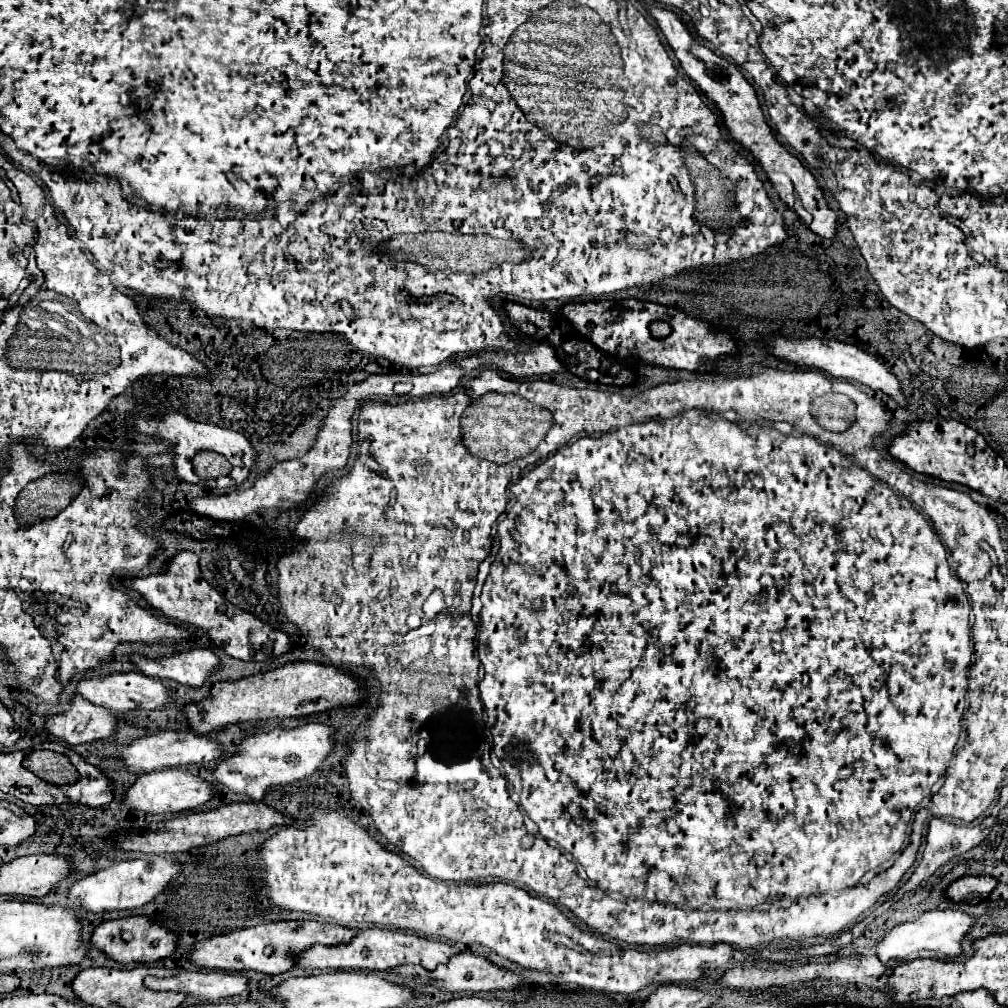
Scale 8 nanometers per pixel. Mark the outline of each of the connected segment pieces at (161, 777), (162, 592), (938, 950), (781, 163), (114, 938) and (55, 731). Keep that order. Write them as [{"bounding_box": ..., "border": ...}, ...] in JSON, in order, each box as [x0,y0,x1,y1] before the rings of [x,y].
[{"bounding_box":[121,768,213,814],"border":[[[167,768],[167,770],[155,770],[139,776],[139,780],[127,788],[121,804],[131,810],[163,814],[163,812],[181,812],[181,810],[199,808],[211,796],[213,796],[213,788],[201,776],[193,776],[191,772],[183,772],[177,768]]]},{"bounding_box":[121,552,291,660],"border":[[[179,552],[165,564],[163,572],[145,578],[123,578],[121,584],[125,588],[137,590],[151,608],[159,610],[167,618],[203,630],[213,644],[223,646],[225,642],[225,652],[233,658],[265,660],[269,656],[279,656],[291,648],[291,640],[285,632],[275,630],[269,624],[261,622],[257,616],[233,606],[213,586],[209,586],[199,572],[199,556],[193,552]]]},{"bounding_box":[875,910,973,964],"border":[[[931,910],[925,912],[921,918],[913,920],[913,922],[903,922],[897,924],[893,930],[889,930],[877,944],[875,944],[875,952],[877,958],[887,964],[889,960],[915,960],[915,958],[925,958],[925,954],[929,956],[937,956],[937,958],[953,958],[961,954],[961,940],[963,936],[969,932],[969,928],[973,926],[973,918],[965,912],[959,910]]]},{"bounding_box":[645,6,837,238],"border":[[[645,6],[649,10],[649,14],[657,20],[661,32],[665,34],[669,46],[673,48],[675,56],[681,62],[681,68],[685,70],[685,74],[691,78],[691,82],[695,82],[701,92],[715,102],[715,106],[721,110],[725,126],[731,134],[731,138],[741,144],[745,150],[749,150],[755,160],[761,164],[761,170],[767,174],[769,182],[773,184],[773,188],[777,190],[779,198],[793,210],[797,212],[797,216],[819,236],[825,238],[833,238],[835,236],[835,222],[837,222],[837,214],[827,206],[823,192],[815,180],[815,176],[799,162],[797,156],[793,156],[791,152],[787,152],[787,148],[773,136],[771,128],[765,122],[765,116],[759,108],[759,100],[757,94],[753,90],[753,86],[745,80],[745,76],[739,72],[739,68],[731,62],[727,62],[725,58],[717,56],[715,52],[711,52],[707,46],[703,46],[687,28],[687,24],[679,18],[679,14],[675,14],[673,10],[665,10],[665,8],[657,8],[657,6]]]},{"bounding_box":[91,916,177,964],"border":[[[127,916],[119,920],[101,922],[91,936],[91,944],[119,964],[149,964],[167,958],[175,950],[175,940],[177,940],[175,934],[171,934],[169,930],[151,922],[145,916]]]},{"bounding_box":[43,694,115,746],"border":[[[73,694],[69,700],[69,710],[63,714],[45,716],[43,726],[49,734],[69,746],[75,746],[109,738],[115,732],[115,714],[103,706],[87,702],[79,694]]]}]

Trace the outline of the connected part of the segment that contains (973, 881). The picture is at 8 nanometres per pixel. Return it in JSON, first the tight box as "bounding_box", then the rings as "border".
{"bounding_box":[945,876,997,904],"border":[[[963,876],[959,880],[953,880],[947,886],[945,898],[949,902],[955,902],[955,904],[959,904],[959,902],[961,904],[963,902],[977,904],[991,894],[995,884],[997,884],[997,880],[991,876]]]}

